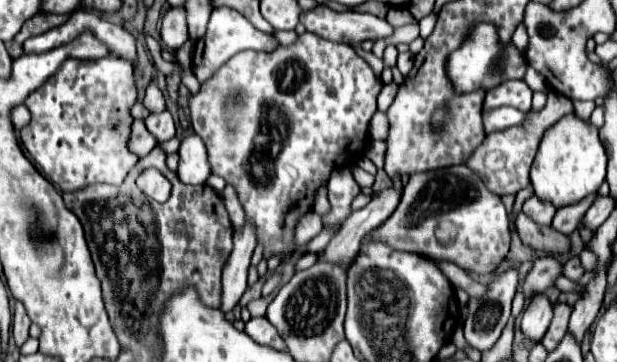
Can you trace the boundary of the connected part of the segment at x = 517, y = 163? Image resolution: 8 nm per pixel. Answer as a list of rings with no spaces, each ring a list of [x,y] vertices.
[[[551,91],[545,109],[539,113],[531,111],[529,119],[523,125],[515,125],[515,127],[509,127],[503,131],[489,133],[485,137],[485,141],[481,143],[481,147],[477,147],[473,157],[467,161],[467,167],[471,167],[485,181],[485,185],[497,195],[517,193],[517,191],[525,189],[529,185],[529,167],[533,163],[533,157],[537,153],[543,133],[557,123],[561,117],[571,115],[571,113],[575,113],[573,103],[567,97],[563,97],[561,93]]]

